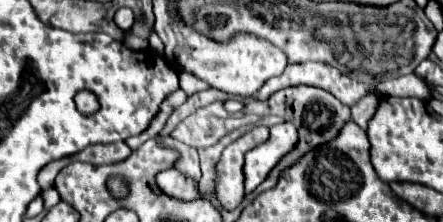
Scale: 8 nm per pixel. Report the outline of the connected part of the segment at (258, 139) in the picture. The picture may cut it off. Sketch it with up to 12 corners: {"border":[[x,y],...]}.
{"border":[[256,126],[222,152],[216,196],[222,204],[244,198],[244,156],[270,132]]}

